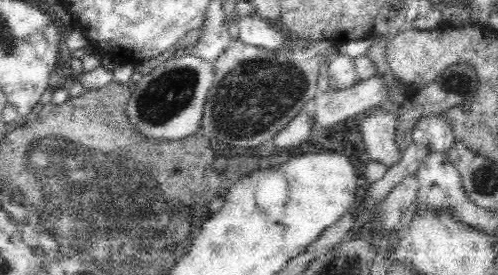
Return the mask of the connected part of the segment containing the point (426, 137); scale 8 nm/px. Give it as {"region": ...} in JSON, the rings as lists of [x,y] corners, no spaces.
{"region":[[[430,116],[424,120],[418,120],[412,130],[414,144],[428,146],[434,152],[442,152],[448,156],[448,150],[456,142],[456,136],[450,128],[450,122],[442,116]]]}

